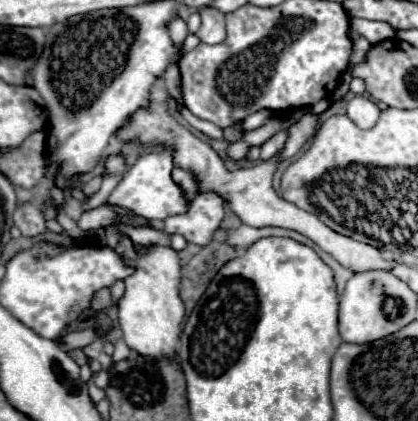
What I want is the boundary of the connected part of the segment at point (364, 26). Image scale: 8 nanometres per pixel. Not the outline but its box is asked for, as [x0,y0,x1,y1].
[350,19,394,45]

